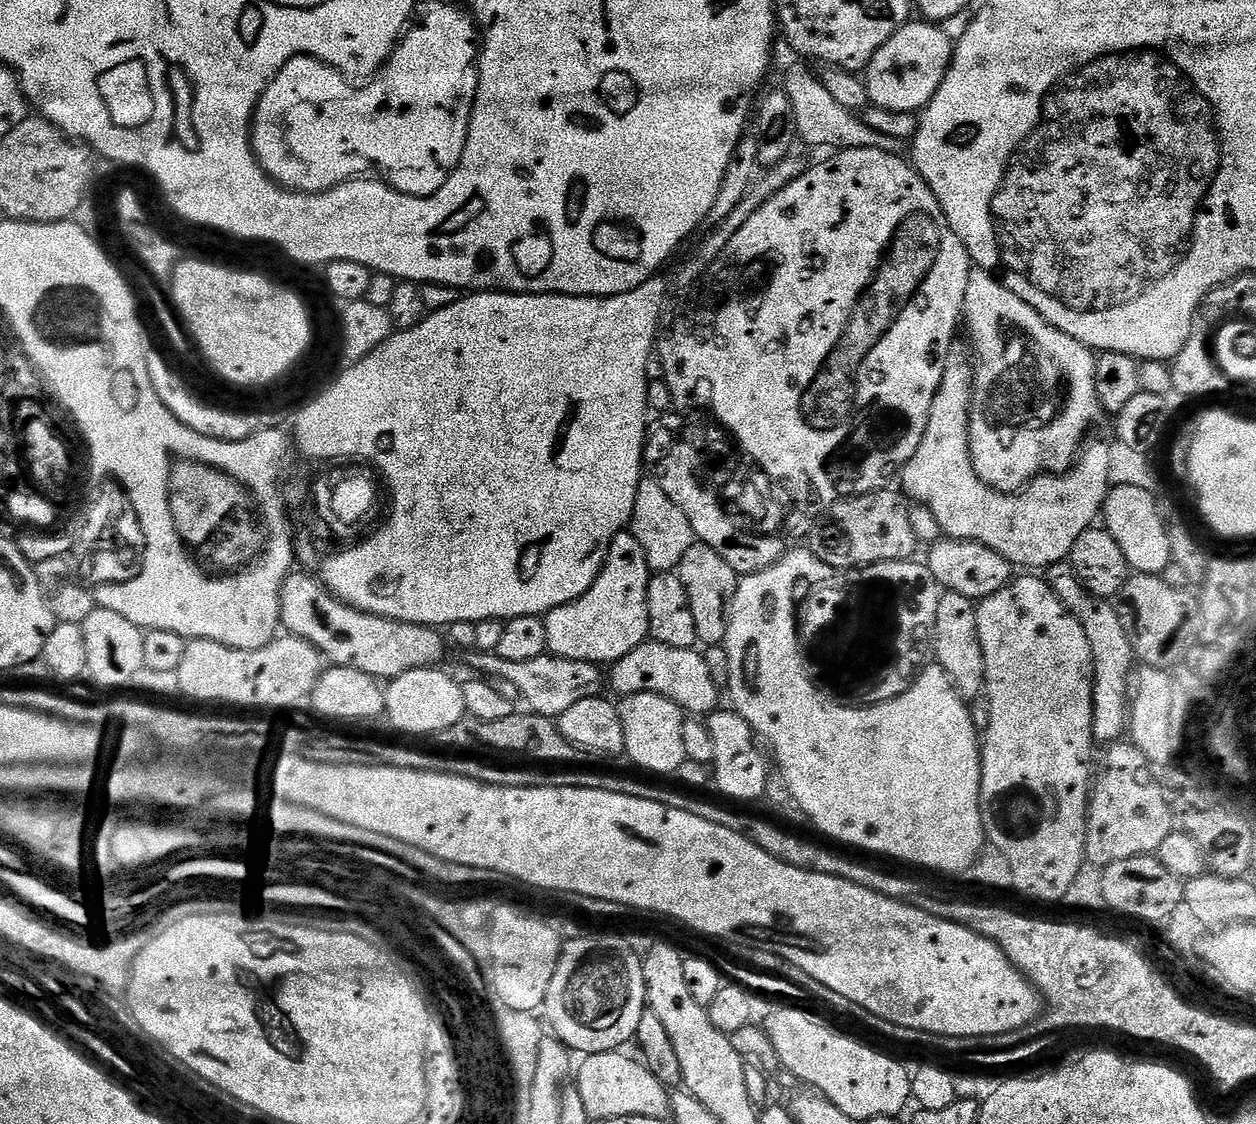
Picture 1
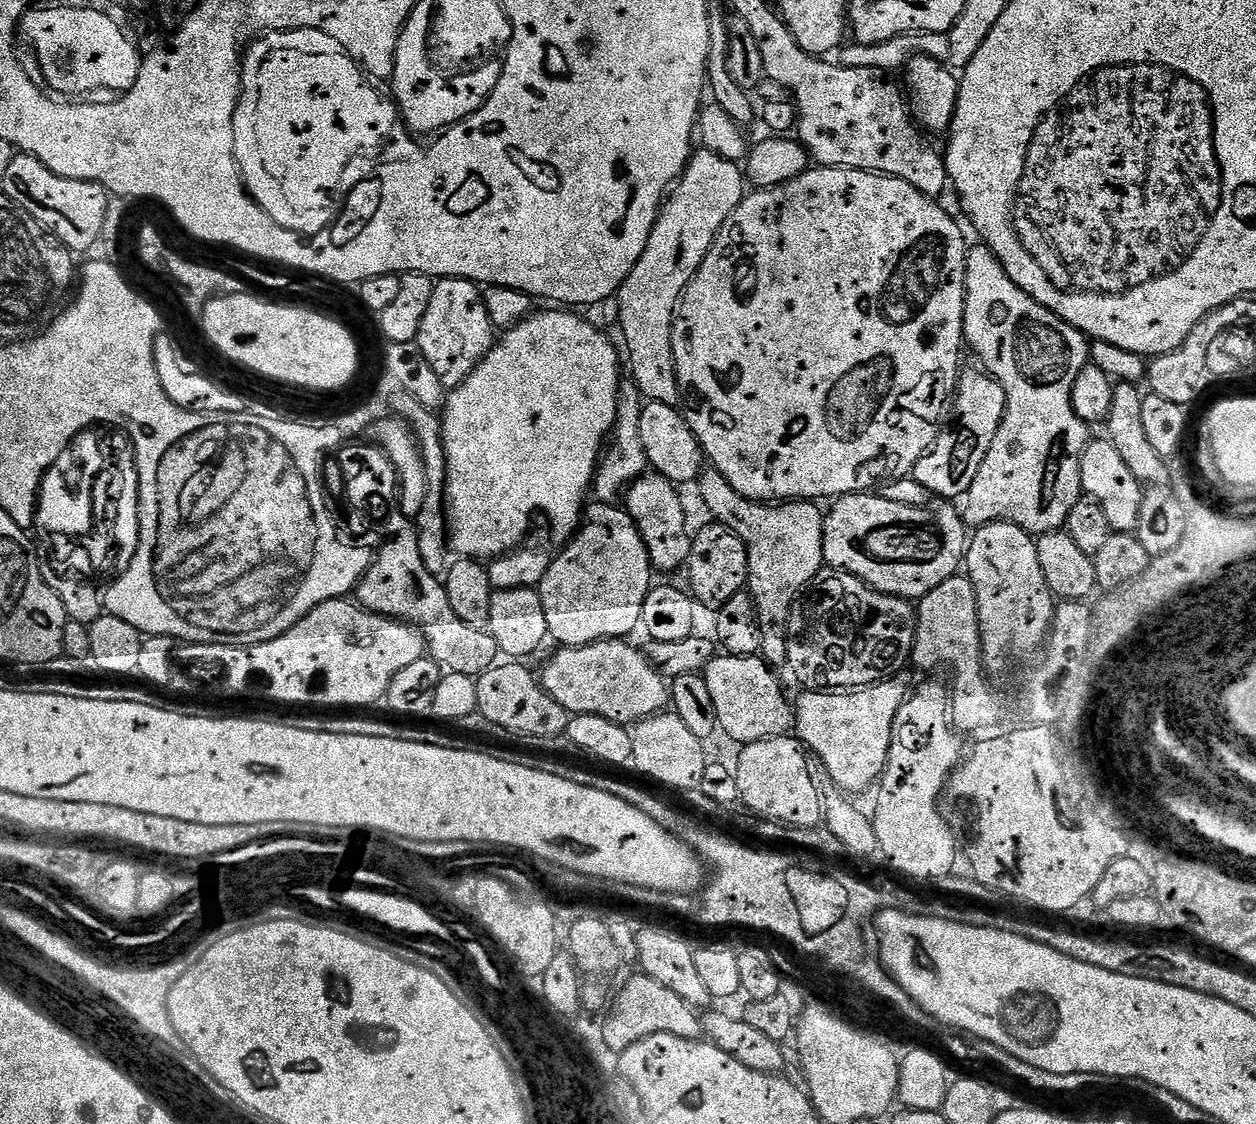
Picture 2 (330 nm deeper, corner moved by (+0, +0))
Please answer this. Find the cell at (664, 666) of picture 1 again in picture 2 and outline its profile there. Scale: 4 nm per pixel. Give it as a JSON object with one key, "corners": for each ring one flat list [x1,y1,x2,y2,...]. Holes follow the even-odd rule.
{"corners":[[717,654,703,670,706,690,714,702,714,714,718,714,718,728,725,732,736,746,762,742,766,738,786,736,794,728,794,704,784,693,773,665,759,655,729,656]]}

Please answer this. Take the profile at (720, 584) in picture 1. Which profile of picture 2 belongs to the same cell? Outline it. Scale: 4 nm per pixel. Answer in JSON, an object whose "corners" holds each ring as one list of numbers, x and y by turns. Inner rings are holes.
{"corners":[[708,522,700,533,692,536,687,572,687,587,697,605,704,607,705,604,711,610,718,610,723,604,730,602,734,594,745,591,748,582,748,548,742,538,738,538,738,534,731,532,726,525]]}

